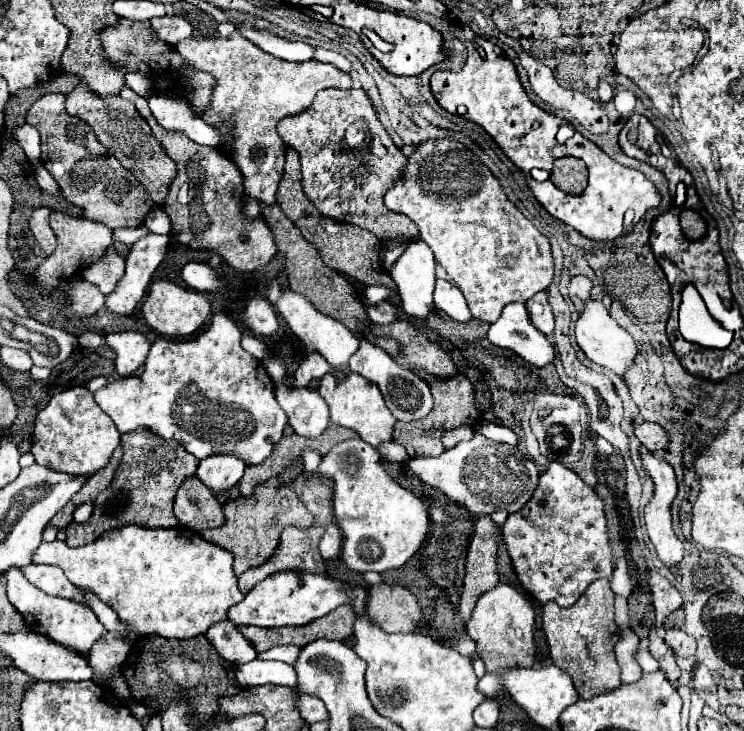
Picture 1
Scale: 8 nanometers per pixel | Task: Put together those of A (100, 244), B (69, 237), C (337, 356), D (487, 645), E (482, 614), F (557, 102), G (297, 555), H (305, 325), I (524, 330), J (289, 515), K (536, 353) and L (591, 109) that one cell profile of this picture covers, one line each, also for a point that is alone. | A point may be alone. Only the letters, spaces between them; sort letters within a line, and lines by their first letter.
A B
C H
D E
F L
G
I K
J

